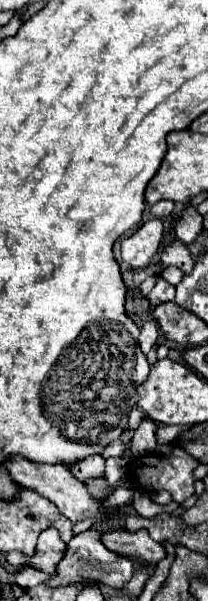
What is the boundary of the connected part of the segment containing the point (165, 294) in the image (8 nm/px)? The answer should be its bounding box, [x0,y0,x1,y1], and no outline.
[149,274,176,316]

